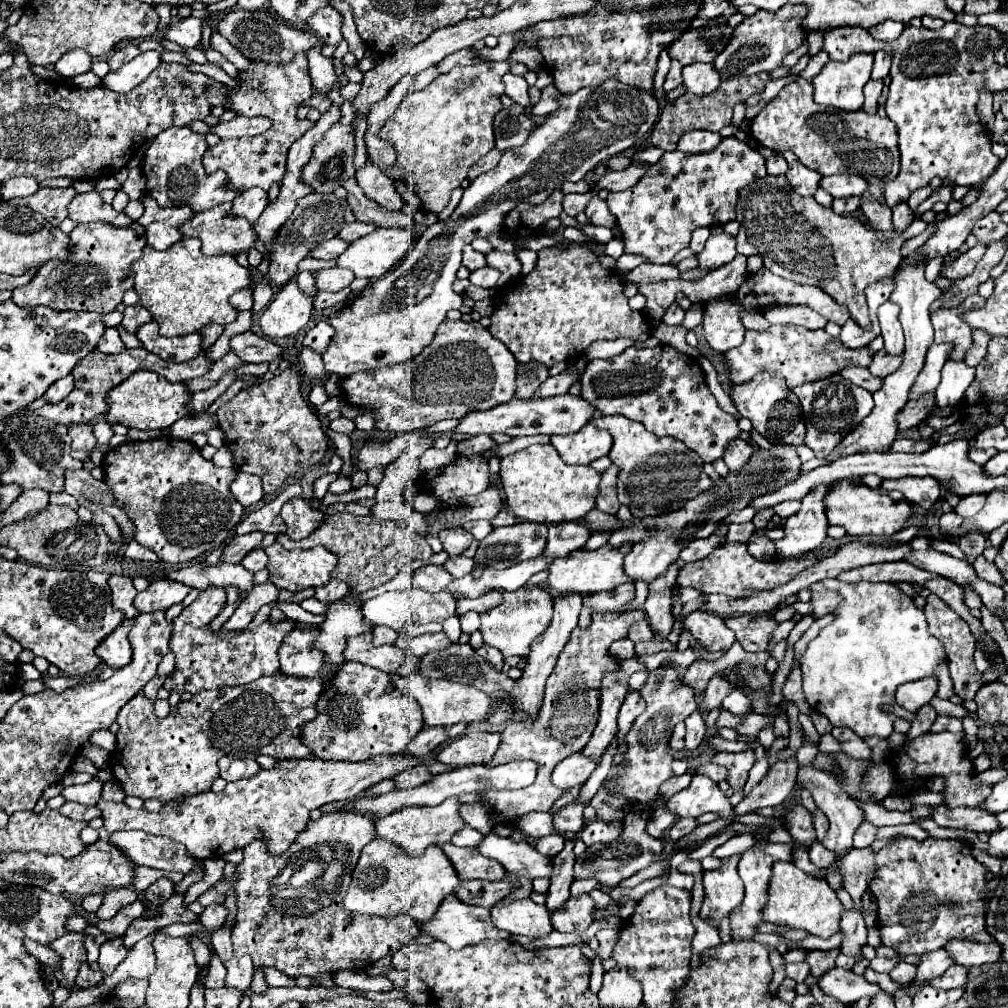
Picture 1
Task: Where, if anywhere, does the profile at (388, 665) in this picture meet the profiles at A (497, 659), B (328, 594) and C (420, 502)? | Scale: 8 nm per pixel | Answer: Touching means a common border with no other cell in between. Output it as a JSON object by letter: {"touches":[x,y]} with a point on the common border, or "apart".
{"A":"apart","B":"apart","C":"apart"}

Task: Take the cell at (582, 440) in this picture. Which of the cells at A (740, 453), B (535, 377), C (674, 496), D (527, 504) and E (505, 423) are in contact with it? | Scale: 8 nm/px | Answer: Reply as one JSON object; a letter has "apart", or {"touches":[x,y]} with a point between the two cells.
{"A":"apart","B":"apart","C":{"touches":[608,434]},"D":{"touches":[563,459]},"E":{"touches":[570,434]}}

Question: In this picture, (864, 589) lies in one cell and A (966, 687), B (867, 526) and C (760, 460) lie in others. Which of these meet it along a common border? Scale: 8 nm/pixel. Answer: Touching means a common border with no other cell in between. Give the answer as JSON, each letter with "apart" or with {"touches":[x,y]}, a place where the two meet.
{"A":{"touches":[935,635]},"B":"apart","C":"apart"}

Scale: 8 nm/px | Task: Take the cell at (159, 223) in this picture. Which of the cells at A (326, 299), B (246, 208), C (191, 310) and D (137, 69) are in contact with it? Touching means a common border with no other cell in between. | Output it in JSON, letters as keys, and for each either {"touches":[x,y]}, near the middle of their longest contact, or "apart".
{"A":"apart","B":"apart","C":{"touches":[163,249]},"D":"apart"}

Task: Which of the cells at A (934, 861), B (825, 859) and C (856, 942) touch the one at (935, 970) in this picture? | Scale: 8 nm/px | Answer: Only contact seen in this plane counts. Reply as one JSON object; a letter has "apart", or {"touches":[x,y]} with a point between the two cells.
{"A":{"touches":[931,951]},"B":"apart","C":"apart"}

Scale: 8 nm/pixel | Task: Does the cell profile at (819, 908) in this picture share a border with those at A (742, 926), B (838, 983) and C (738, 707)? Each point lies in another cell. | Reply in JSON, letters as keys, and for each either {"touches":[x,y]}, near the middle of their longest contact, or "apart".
{"A":{"touches":[768,884]},"B":"apart","C":"apart"}

